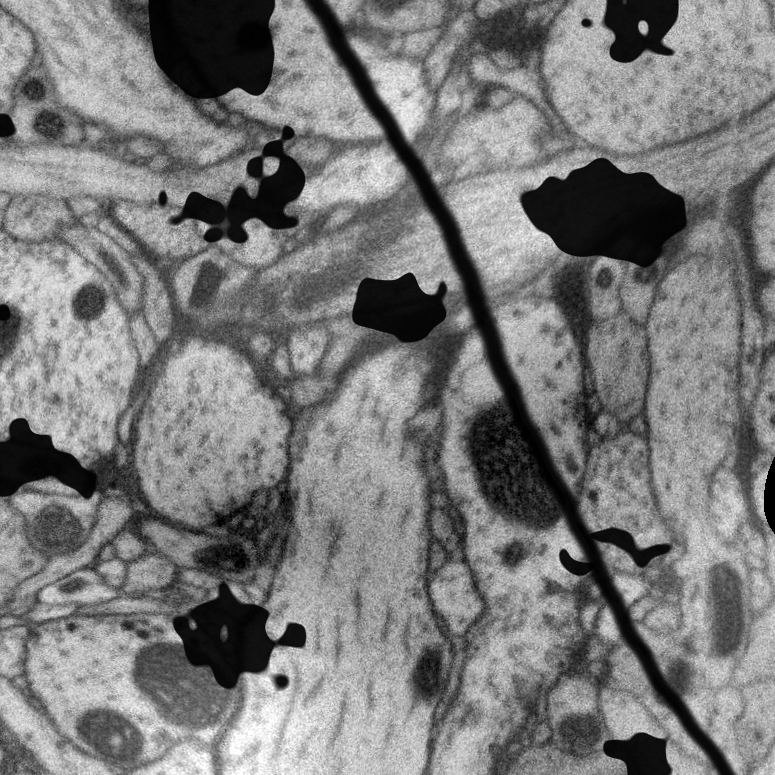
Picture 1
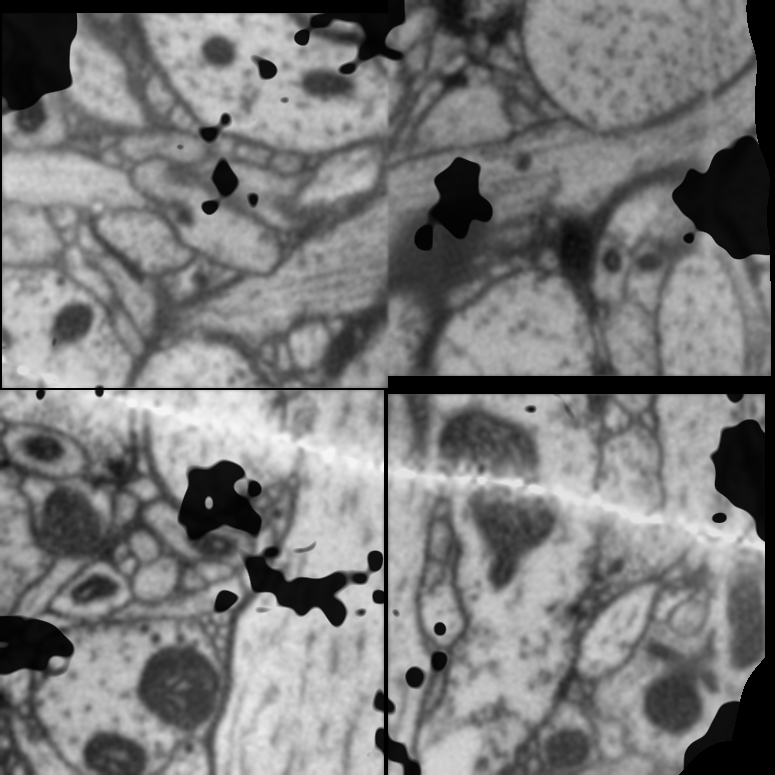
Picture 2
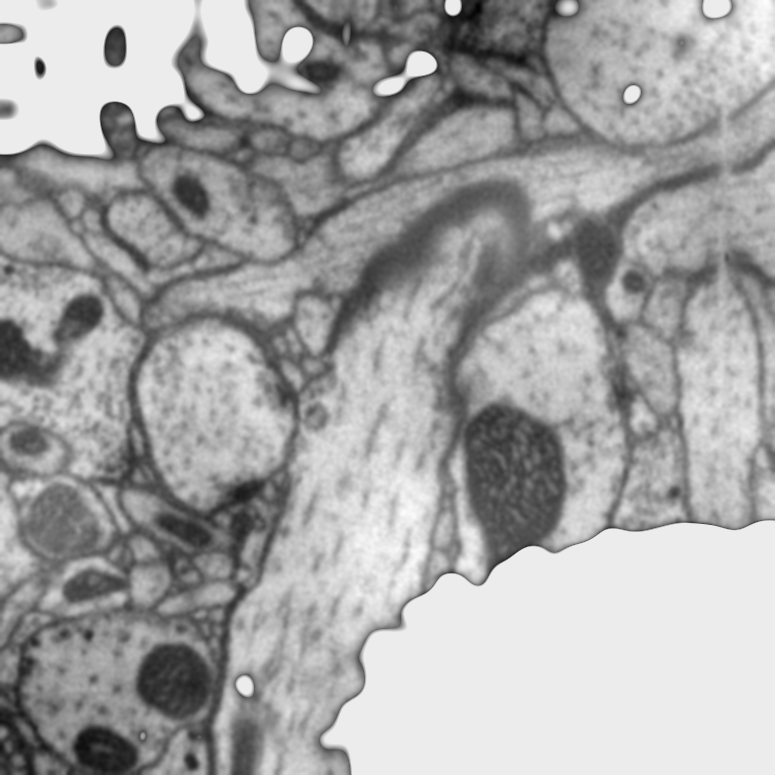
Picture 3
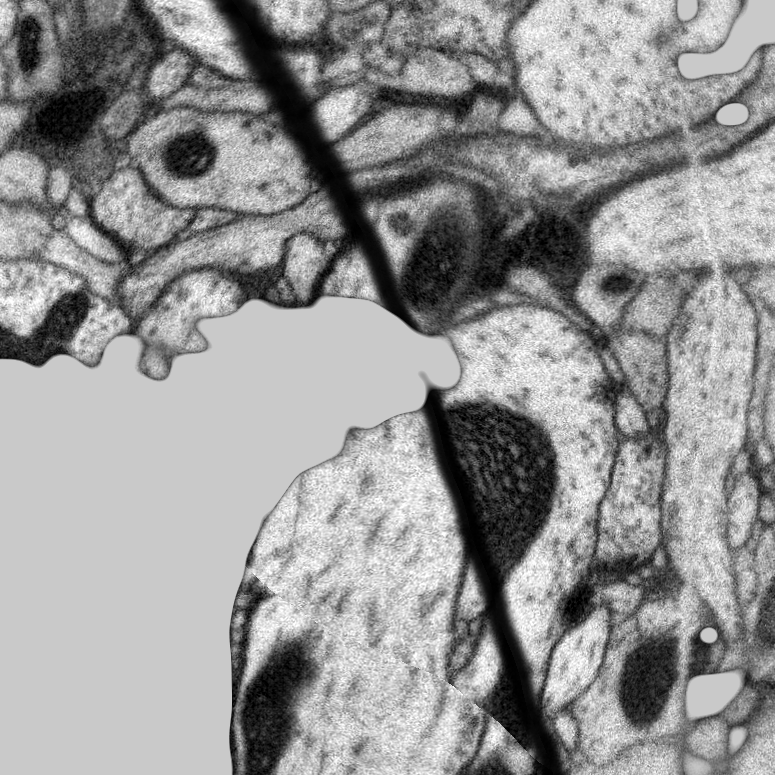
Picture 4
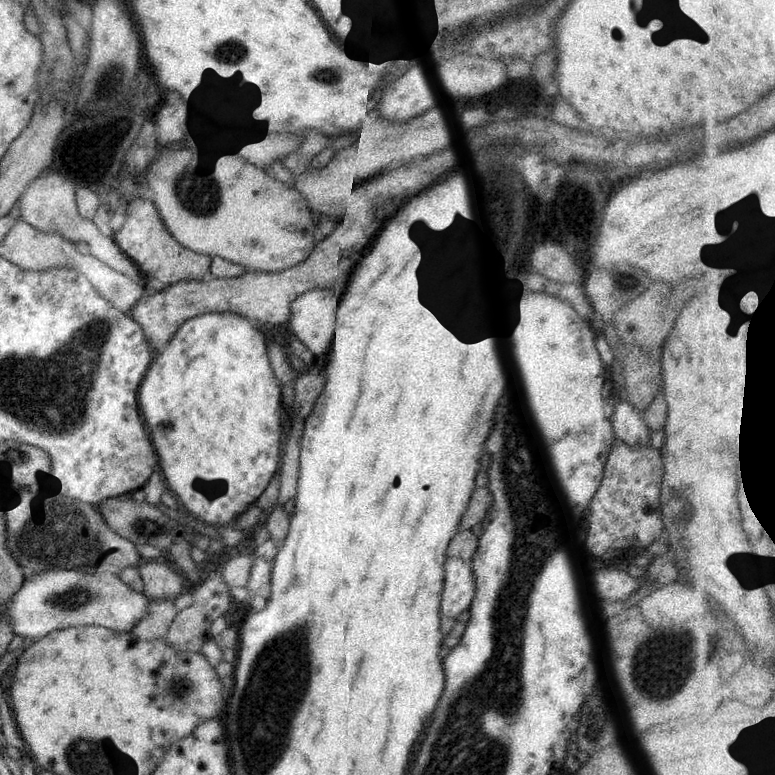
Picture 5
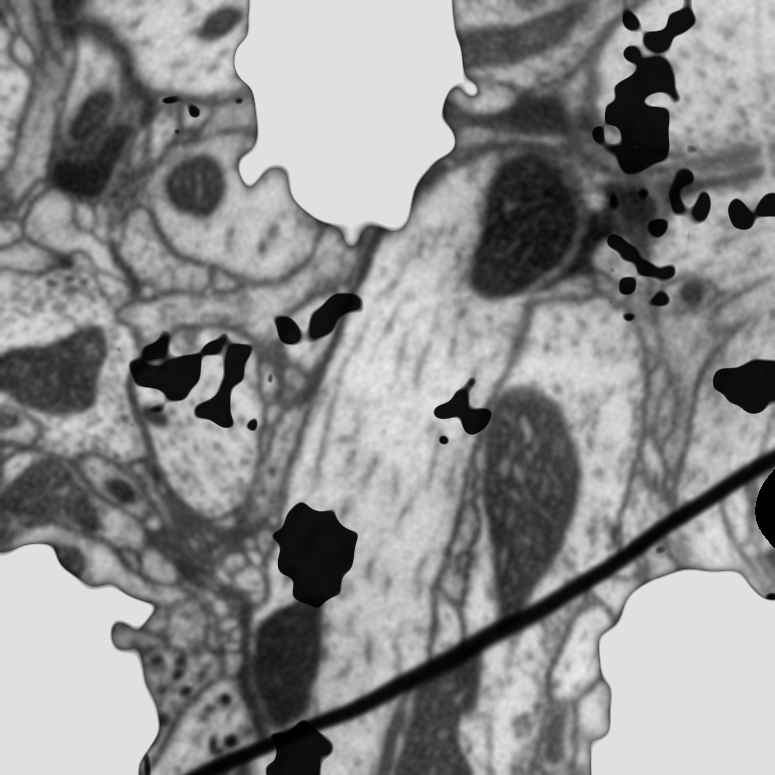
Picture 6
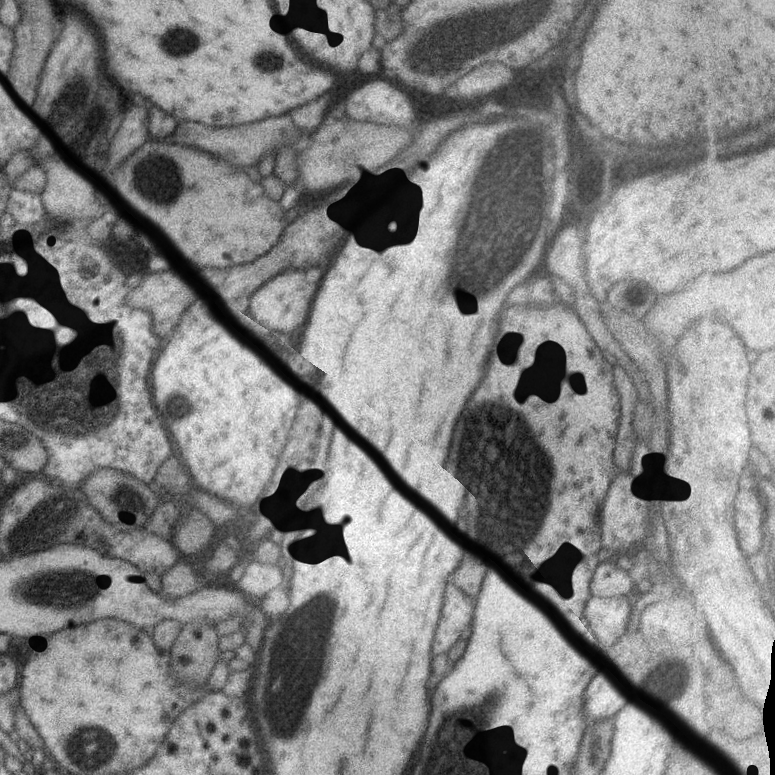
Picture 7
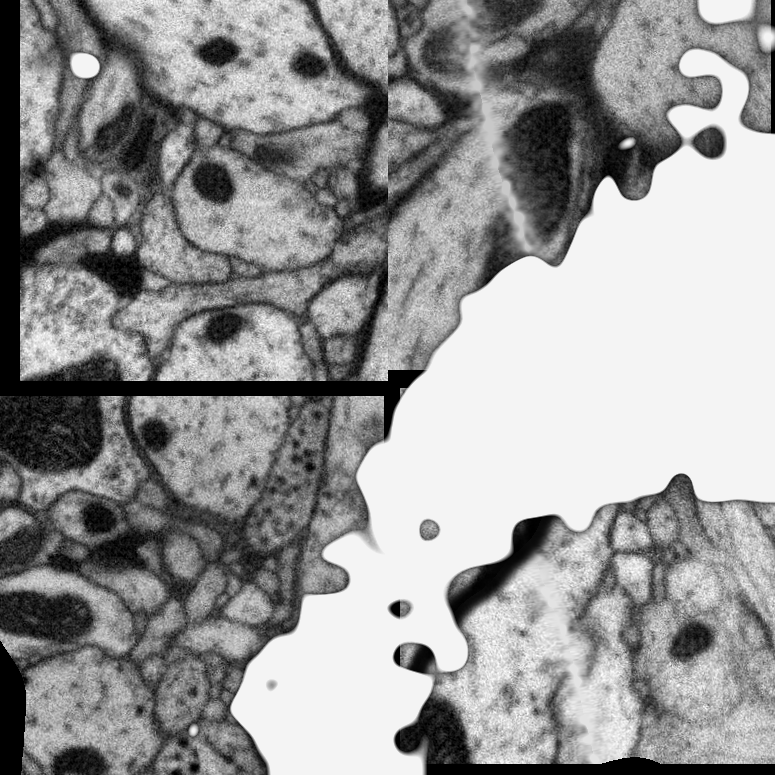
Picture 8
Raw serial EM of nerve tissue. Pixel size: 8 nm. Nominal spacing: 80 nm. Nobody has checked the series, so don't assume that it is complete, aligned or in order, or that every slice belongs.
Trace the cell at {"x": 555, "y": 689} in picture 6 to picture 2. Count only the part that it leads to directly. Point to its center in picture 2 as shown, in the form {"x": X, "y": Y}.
{"x": 609, "y": 643}

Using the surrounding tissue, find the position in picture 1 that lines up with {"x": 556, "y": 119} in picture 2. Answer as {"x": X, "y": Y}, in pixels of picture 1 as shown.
{"x": 576, "y": 146}

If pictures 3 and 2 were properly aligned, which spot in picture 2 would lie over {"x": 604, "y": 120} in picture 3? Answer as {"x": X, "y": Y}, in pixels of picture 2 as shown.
{"x": 589, "y": 106}

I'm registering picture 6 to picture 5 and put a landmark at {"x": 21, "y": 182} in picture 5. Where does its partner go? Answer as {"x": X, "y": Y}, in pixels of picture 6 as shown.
{"x": 16, "y": 198}

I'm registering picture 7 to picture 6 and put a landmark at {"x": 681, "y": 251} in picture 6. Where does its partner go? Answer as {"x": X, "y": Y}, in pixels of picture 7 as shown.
{"x": 617, "y": 248}

